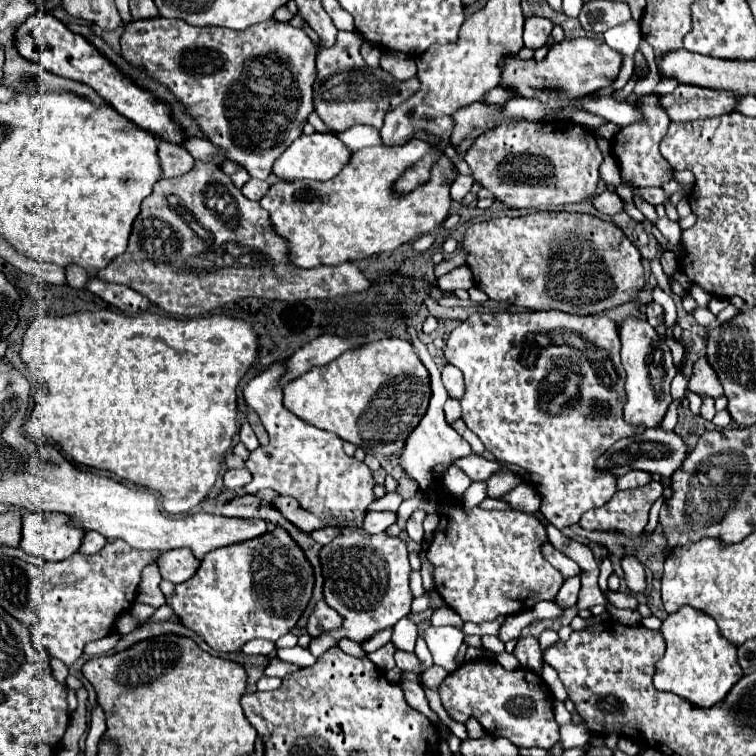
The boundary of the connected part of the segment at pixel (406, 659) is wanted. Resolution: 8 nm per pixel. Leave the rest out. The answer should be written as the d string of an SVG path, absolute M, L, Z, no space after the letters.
M395 651L395 663L397 663L397 667L403 669L403 671L421 673L421 663L419 663L419 659L415 657L415 653L399 653L399 651Z

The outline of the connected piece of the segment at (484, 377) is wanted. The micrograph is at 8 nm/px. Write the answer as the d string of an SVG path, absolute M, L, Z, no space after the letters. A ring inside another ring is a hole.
M563 311L473 313L457 329L453 329L447 339L445 359L455 365L465 379L465 395L461 399L463 421L501 463L517 465L529 473L531 485L535 485L543 499L541 513L557 529L575 525L585 511L597 509L613 497L617 491L617 477L597 471L597 457L601 457L601 453L619 439L641 433L623 421L625 369L621 365L619 351L621 343L617 325L609 317L579 317ZM561 363L577 363L581 367L579 395L569 399L559 415L551 415L541 407L541 385Z

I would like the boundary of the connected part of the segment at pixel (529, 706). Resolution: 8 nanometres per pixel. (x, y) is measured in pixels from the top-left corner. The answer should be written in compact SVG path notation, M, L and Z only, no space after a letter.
M479 657L479 661L463 661L457 673L449 673L443 683L439 685L439 695L443 701L445 711L459 723L475 717L483 729L493 737L505 737L517 747L541 747L551 749L559 741L559 725L553 715L553 693L541 679L541 675L533 673L531 669L515 669L507 671L499 663L489 661L487 657Z

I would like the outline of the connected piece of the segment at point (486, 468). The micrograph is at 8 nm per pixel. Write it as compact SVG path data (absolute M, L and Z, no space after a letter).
M469 455L469 457L461 457L457 461L453 461L453 465L457 465L463 473L467 473L473 481L487 481L491 477L491 473L495 473L501 465L495 461L489 461L481 455Z

